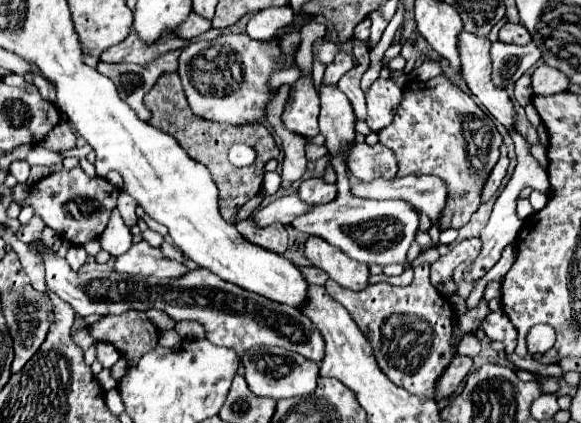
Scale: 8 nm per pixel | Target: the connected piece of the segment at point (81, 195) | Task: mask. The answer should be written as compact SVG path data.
M74 166L70 170L62 168L60 172L52 172L50 176L40 178L30 188L28 196L20 206L32 206L34 214L40 216L48 228L56 230L70 244L82 246L90 240L96 240L104 232L110 212L116 206L116 200L118 190L108 180L98 176L88 178L80 166Z

